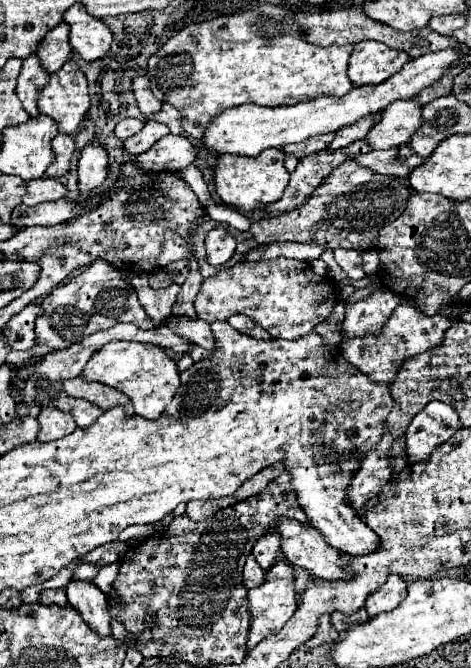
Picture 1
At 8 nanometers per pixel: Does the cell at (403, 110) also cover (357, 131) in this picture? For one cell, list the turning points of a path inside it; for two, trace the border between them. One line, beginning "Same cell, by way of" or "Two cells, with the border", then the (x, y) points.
Two cells, with the border (364, 139), (367, 136), (367, 133), (372, 129), (372, 124), (375, 124), (378, 120), (380, 120), (380, 114), (382, 113), (382, 110)

